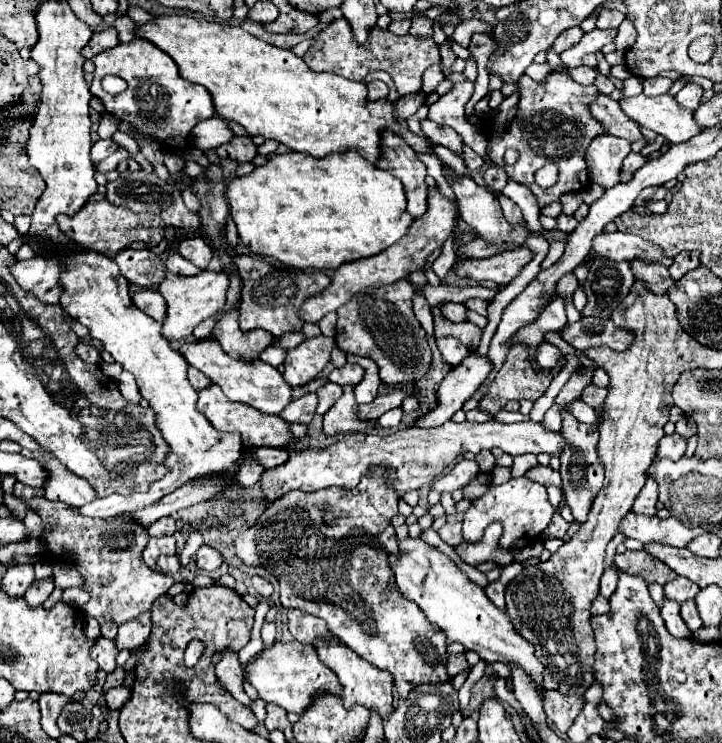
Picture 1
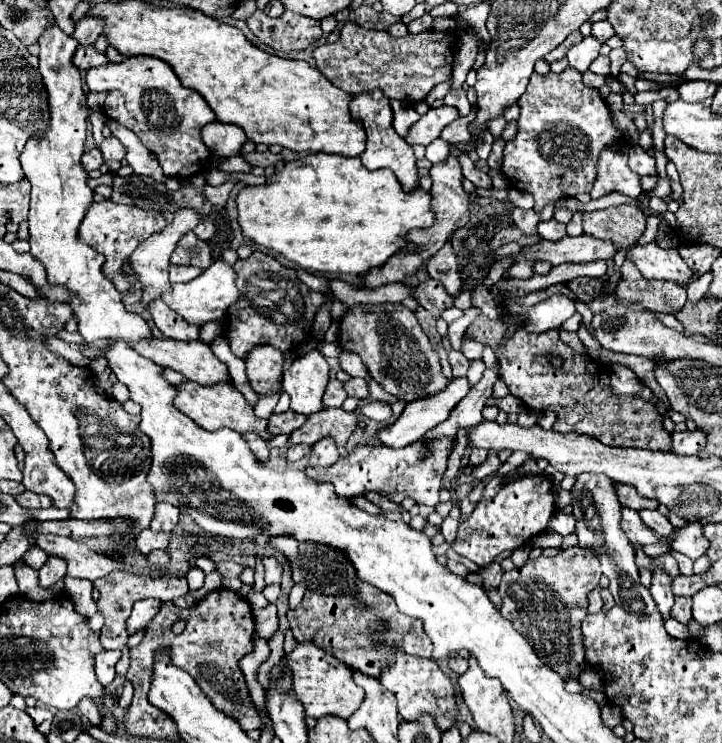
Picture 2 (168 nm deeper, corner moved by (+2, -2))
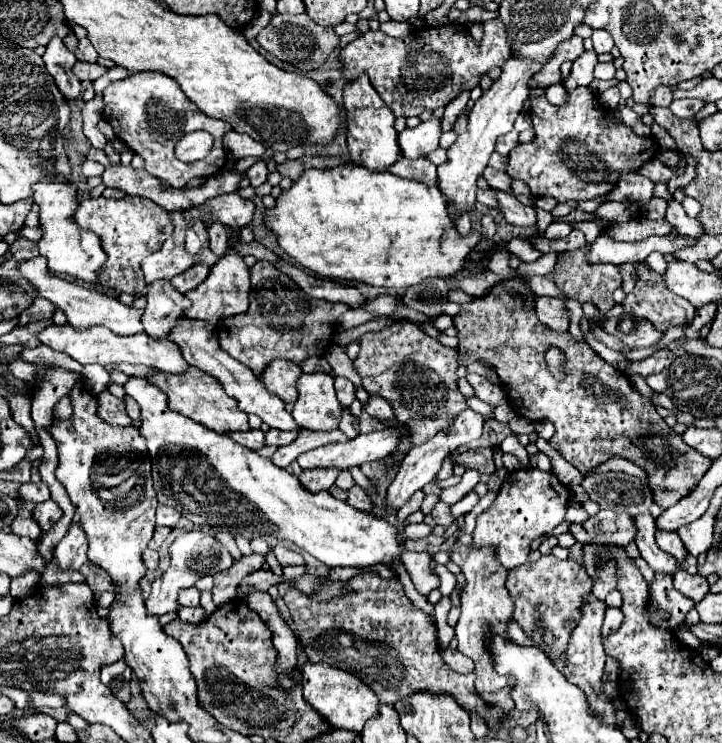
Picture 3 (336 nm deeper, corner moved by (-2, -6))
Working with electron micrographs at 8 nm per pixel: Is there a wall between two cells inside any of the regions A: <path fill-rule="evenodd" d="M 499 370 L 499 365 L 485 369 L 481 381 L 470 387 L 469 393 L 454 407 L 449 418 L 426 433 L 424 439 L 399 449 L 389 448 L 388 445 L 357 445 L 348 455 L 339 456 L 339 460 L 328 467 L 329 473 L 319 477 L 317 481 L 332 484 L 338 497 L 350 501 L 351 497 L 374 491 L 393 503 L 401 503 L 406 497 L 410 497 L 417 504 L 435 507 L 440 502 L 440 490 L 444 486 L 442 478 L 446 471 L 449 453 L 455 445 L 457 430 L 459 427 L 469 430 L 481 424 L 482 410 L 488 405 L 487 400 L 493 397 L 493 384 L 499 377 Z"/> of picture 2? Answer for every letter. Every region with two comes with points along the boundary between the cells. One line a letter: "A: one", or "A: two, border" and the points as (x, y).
A: two, border (423, 439), (431, 439), (441, 435), (454, 439)

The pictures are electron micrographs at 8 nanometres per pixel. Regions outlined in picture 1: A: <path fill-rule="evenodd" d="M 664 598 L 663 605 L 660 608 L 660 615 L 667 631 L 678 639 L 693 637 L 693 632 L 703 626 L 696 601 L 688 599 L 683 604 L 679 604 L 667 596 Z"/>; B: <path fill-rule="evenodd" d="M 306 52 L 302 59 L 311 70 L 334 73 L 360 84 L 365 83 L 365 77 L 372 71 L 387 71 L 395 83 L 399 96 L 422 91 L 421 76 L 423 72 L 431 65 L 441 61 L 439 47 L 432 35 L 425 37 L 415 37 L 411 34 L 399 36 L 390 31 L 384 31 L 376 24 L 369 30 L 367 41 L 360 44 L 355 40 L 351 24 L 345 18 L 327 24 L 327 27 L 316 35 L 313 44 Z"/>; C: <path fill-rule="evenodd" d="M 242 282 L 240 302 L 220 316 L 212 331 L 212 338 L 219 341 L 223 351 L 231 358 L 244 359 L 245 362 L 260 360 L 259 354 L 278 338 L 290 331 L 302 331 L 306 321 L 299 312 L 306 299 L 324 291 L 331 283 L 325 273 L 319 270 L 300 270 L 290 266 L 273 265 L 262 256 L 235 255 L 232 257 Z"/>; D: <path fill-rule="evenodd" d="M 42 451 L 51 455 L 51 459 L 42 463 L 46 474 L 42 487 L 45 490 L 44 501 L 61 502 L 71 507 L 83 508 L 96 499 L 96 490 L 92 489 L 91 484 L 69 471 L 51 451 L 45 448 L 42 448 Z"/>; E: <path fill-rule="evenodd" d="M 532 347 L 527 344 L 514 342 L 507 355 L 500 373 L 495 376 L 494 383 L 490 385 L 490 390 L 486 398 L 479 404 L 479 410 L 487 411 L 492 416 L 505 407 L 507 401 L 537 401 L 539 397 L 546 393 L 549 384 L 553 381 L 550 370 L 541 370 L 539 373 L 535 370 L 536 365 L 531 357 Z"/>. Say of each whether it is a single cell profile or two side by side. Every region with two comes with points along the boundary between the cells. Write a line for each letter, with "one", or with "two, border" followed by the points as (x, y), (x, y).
A: two, border (680, 604), (679, 614), (692, 632)
B: one
C: two, border (240, 302), (237, 307), (238, 327), (245, 333), (253, 329), (261, 329), (273, 338)
D: one
E: one

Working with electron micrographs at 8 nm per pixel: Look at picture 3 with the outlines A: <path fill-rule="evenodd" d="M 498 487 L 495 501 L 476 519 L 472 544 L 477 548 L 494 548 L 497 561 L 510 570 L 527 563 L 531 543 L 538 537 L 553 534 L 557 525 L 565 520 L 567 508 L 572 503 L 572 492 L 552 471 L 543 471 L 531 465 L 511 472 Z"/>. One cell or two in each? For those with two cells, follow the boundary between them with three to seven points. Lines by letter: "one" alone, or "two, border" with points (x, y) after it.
A: one

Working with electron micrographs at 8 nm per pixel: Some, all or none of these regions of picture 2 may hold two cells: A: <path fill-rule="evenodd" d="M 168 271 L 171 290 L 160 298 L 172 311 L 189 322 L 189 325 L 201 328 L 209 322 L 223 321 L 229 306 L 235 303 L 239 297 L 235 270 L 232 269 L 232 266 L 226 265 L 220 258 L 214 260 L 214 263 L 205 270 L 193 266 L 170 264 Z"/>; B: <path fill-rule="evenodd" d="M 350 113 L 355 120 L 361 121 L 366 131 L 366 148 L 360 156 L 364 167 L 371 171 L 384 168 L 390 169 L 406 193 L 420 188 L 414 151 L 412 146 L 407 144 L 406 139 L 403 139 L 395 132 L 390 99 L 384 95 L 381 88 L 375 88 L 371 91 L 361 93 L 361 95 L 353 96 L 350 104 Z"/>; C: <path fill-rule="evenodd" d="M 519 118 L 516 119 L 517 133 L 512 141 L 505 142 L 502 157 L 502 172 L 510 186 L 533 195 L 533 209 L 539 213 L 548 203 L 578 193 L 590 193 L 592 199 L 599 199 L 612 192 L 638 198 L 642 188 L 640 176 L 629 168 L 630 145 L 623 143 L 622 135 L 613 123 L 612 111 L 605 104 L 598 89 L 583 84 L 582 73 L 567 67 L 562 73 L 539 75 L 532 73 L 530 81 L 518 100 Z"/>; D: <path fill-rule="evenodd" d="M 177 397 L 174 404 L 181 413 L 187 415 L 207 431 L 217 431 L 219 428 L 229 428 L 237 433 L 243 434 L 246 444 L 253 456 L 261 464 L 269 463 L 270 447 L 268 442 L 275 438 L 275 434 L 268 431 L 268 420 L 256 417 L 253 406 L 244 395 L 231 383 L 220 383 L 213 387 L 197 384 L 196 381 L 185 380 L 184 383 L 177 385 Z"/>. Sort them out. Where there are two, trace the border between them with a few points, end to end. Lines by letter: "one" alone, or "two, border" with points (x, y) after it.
A: two, border (202, 270), (197, 276), (186, 282), (172, 282), (170, 284)
B: one
C: two, border (620, 142), (609, 144), (599, 152), (595, 168), (595, 178), (590, 192)
D: two, border (243, 434), (250, 431), (256, 432), (267, 442)

